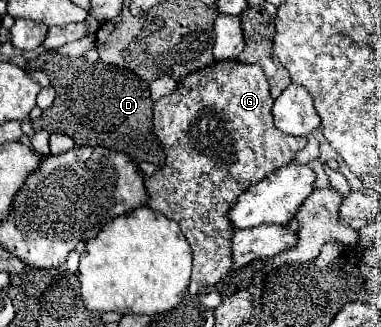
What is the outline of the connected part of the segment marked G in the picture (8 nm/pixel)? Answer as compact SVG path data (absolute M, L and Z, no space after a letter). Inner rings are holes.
M214 61L212 65L208 65L208 69L190 73L184 81L178 83L174 93L154 103L152 131L166 153L166 165L152 177L144 179L148 193L146 205L180 223L180 229L194 251L194 269L188 287L192 291L198 291L198 287L204 285L216 285L234 269L230 249L234 227L228 219L228 211L232 209L236 199L250 185L256 185L258 181L268 177L282 163L292 161L296 151L306 145L306 137L294 137L274 127L272 105L274 97L270 95L270 87L260 65L244 65L240 61Z

